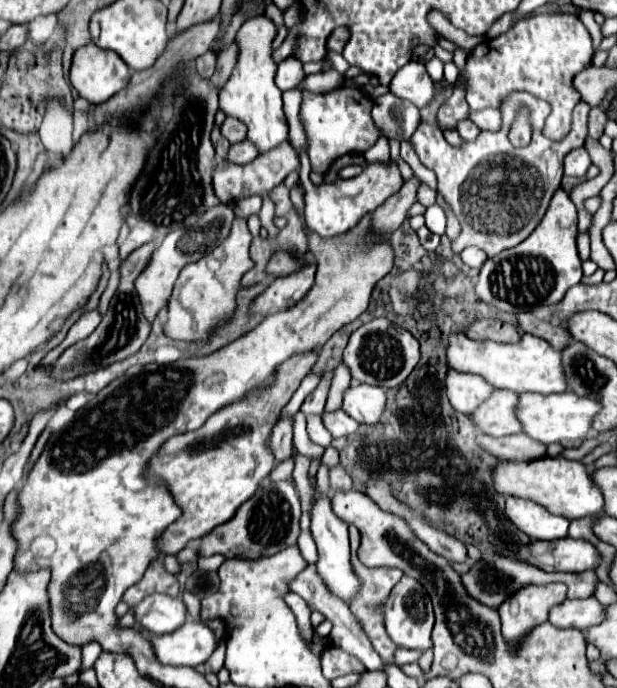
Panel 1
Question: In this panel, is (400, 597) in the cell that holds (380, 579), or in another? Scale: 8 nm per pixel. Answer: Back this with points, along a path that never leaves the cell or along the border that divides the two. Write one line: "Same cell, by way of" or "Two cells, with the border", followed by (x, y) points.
Two cells, with the border (397, 648), (397, 645), (386, 633), (383, 610), (385, 610), (385, 604), (396, 583), (405, 574)

